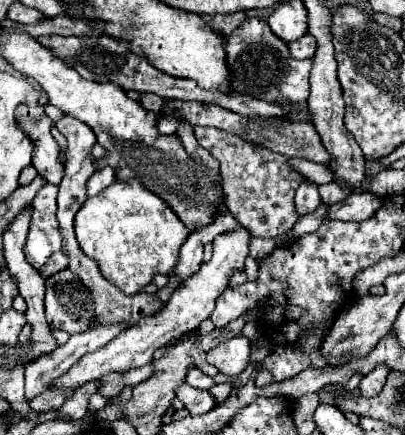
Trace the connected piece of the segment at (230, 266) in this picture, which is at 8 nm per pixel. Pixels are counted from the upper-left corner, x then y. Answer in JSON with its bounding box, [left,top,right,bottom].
[51,226,249,388]

